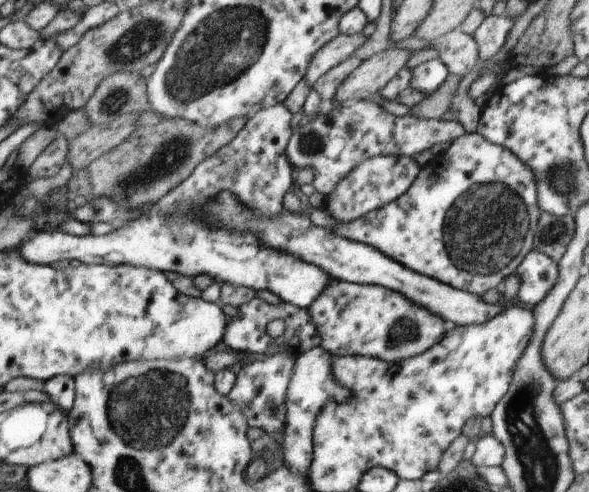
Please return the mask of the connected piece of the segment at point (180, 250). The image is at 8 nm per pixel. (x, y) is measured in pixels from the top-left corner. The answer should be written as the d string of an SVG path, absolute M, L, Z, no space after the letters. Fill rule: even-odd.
M283 104L273 106L272 108L264 108L256 112L251 119L248 119L247 126L243 128L242 131L236 135L236 138L232 140L230 144L226 144L223 148L220 148L220 151L216 151L214 155L210 156L208 159L203 160L202 163L192 172L191 176L188 176L188 179L184 179L182 183L179 184L178 187L172 189L168 192L167 195L164 195L158 203L152 204L151 207L144 207L144 214L138 218L138 220L130 220L130 222L124 222L123 224L118 224L117 229L114 232L102 235L102 236L78 236L73 234L68 234L60 231L58 228L54 226L44 226L37 229L32 236L30 236L23 245L20 246L20 256L26 260L26 262L32 262L32 264L44 264L50 265L54 264L54 262L58 262L58 260L80 260L81 263L84 264L98 264L98 265L112 265L118 266L121 264L131 264L132 266L140 266L140 268L152 268L152 270L157 270L160 272L175 272L179 275L183 274L184 276L188 276L190 278L196 278L196 276L210 276L212 280L215 280L216 283L226 283L233 284L234 286L243 286L248 288L253 288L258 291L268 290L273 294L276 294L279 298L281 298L282 302L287 302L288 304L293 304L297 307L308 308L324 290L326 290L326 286L330 284L331 276L324 272L321 268L318 268L314 264L308 264L308 262L304 262L304 260L300 260L300 258L294 258L292 254L282 254L282 252L278 252L278 250L270 250L270 248L266 248L262 242L260 242L260 238L258 236L238 236L238 234L232 234L232 232L228 232L228 230L224 230L224 228L206 228L198 218L202 216L202 214L198 214L198 216L194 216L190 210L200 210L210 198L216 198L220 189L226 190L228 192L233 192L234 196L244 204L244 206L248 206L252 212L256 212L256 216L264 216L264 218L276 218L280 212L283 211L283 200L284 196L288 190L290 190L290 186L292 186L292 170L293 166L290 166L290 162L288 162L288 158L286 158L285 150L286 146L290 140L292 129L290 128L290 120L292 120L292 113L286 106Z

